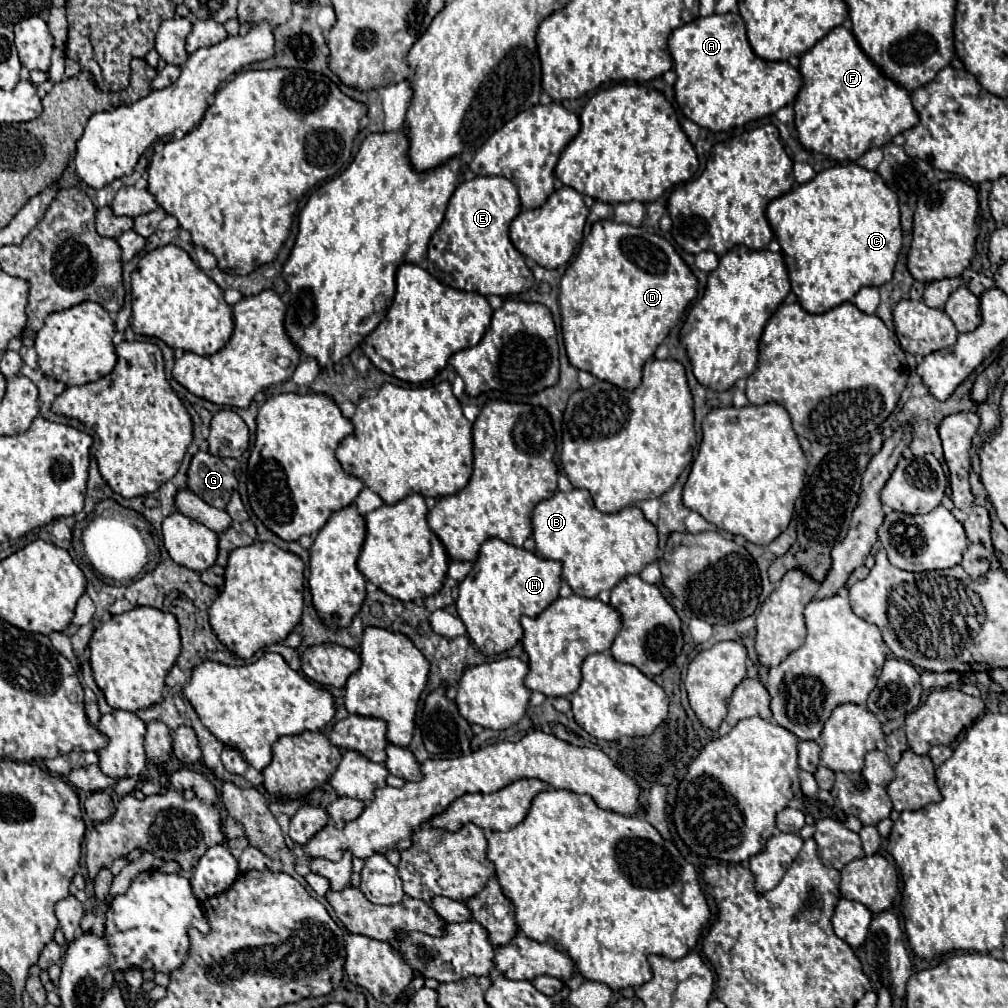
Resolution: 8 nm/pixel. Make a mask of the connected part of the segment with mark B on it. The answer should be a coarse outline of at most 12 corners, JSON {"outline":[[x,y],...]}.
{"outline":[[586,489],[532,511],[536,553],[598,597],[656,561],[638,507],[596,509]]}

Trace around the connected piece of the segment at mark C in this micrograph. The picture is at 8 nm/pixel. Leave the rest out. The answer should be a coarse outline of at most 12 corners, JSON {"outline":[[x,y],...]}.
{"outline":[[858,163],[768,205],[798,303],[892,279],[896,193]]}

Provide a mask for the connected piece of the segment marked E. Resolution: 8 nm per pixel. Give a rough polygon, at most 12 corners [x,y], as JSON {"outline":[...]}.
{"outline":[[478,175],[452,193],[426,269],[506,297],[534,283],[508,237],[520,197]]}

